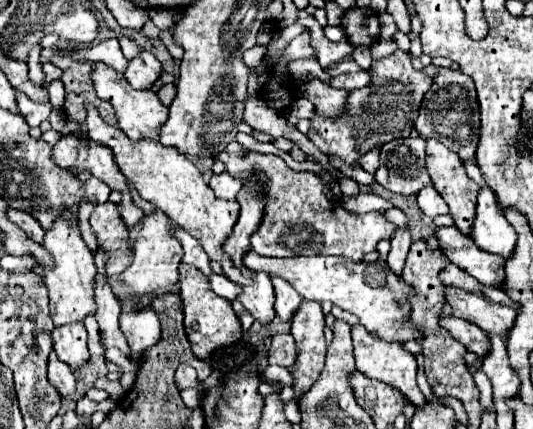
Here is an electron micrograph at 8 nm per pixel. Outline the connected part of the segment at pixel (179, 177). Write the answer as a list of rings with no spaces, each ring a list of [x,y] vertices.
[[[88,103],[86,109],[86,125],[90,139],[112,149],[122,175],[126,177],[126,181],[134,183],[134,189],[140,193],[140,197],[160,207],[178,227],[186,229],[194,239],[198,239],[202,249],[208,253],[210,261],[218,261],[222,265],[222,273],[230,281],[238,285],[248,285],[248,279],[242,279],[242,273],[232,265],[232,259],[222,249],[226,237],[232,233],[232,227],[236,225],[240,205],[236,201],[216,199],[212,189],[202,181],[202,173],[194,167],[194,163],[188,157],[180,155],[174,147],[164,147],[160,141],[150,139],[130,141],[118,127],[104,123],[94,105]]]

